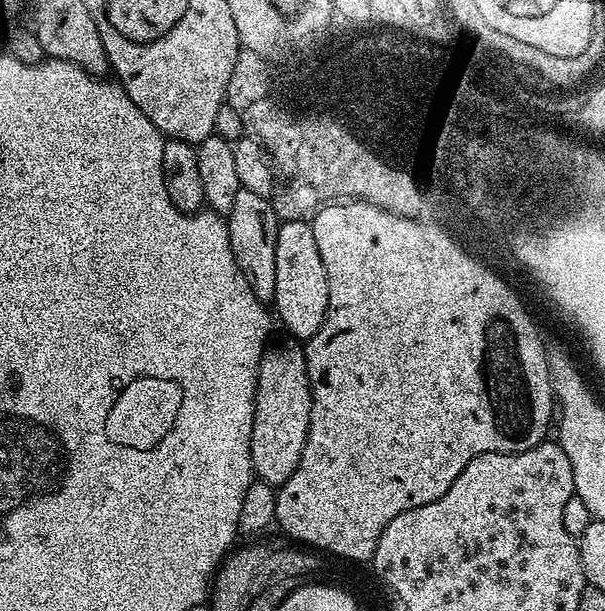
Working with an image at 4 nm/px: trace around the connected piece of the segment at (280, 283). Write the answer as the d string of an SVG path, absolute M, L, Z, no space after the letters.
M283 221L278 229L274 249L274 311L284 322L291 338L306 341L318 333L328 312L328 278L326 265L322 265L322 253L318 253L318 241L314 241L314 229L308 221Z

